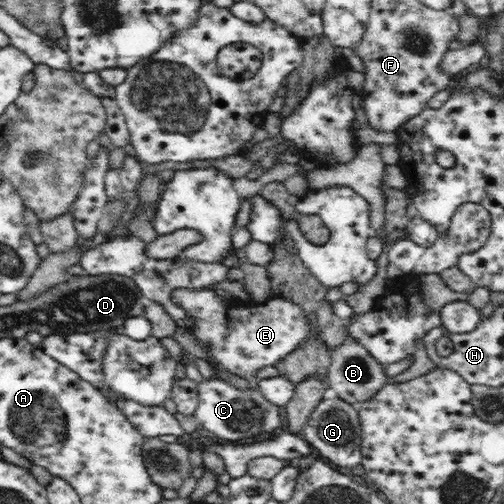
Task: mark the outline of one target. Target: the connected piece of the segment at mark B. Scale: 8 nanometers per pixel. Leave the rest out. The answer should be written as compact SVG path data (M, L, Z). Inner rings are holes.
M346 335L345 341L331 351L331 362L327 370L326 380L334 388L340 399L350 403L361 403L372 398L384 385L393 382L386 374L386 367L378 363L352 335Z

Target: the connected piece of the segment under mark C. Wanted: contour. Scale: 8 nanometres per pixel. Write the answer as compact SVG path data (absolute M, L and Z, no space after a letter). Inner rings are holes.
M212 378L203 380L199 384L198 390L199 400L194 415L206 430L214 432L222 440L235 443L250 436L274 432L276 428L282 426L280 407L276 403L268 401L268 398L264 397L264 394L260 393L255 385L251 389L241 390L226 381Z

